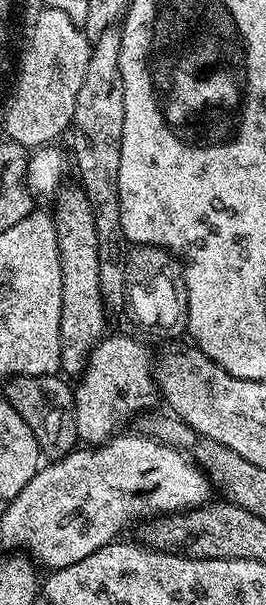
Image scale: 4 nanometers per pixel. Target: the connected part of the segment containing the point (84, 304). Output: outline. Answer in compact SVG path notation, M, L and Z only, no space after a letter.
M67 186L55 195L56 210L51 211L54 231L57 233L58 256L61 260L60 370L65 375L79 376L88 365L92 349L105 337L106 311L102 300L102 288L98 288L98 232L94 229L94 212L90 208L90 200L86 200L83 186Z

